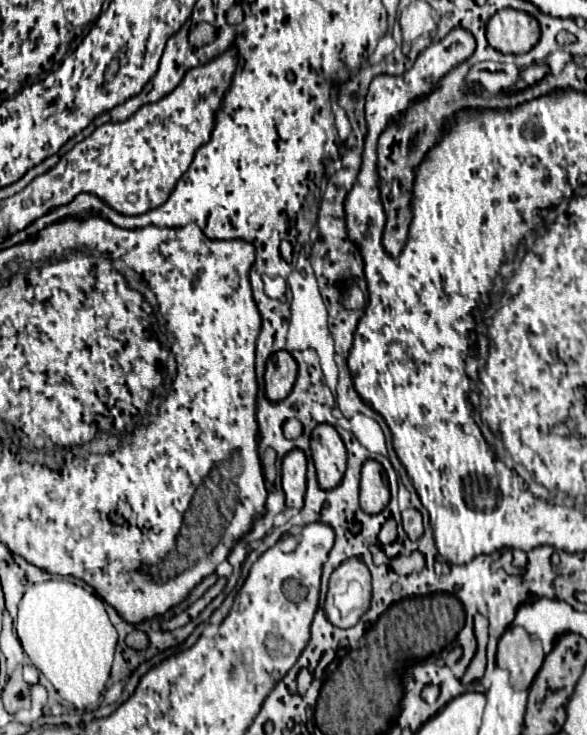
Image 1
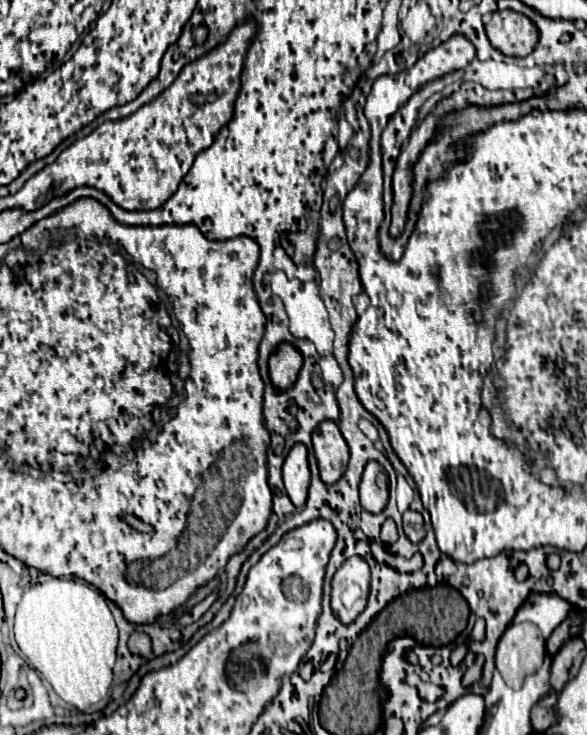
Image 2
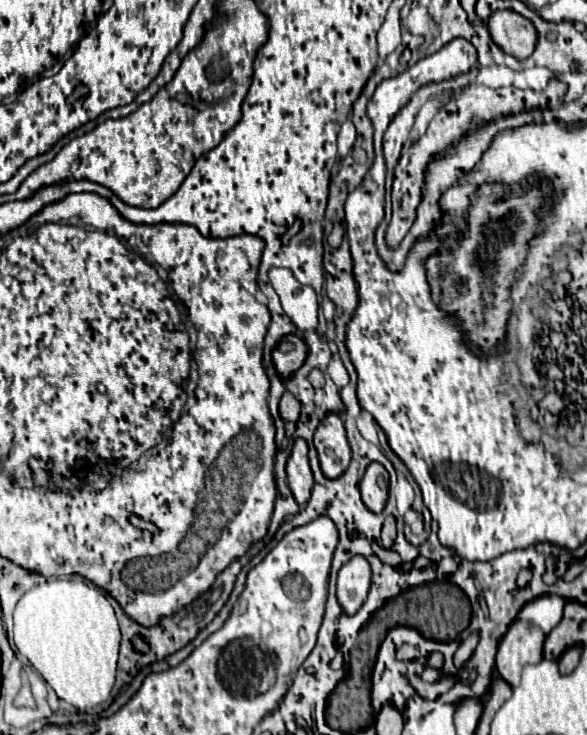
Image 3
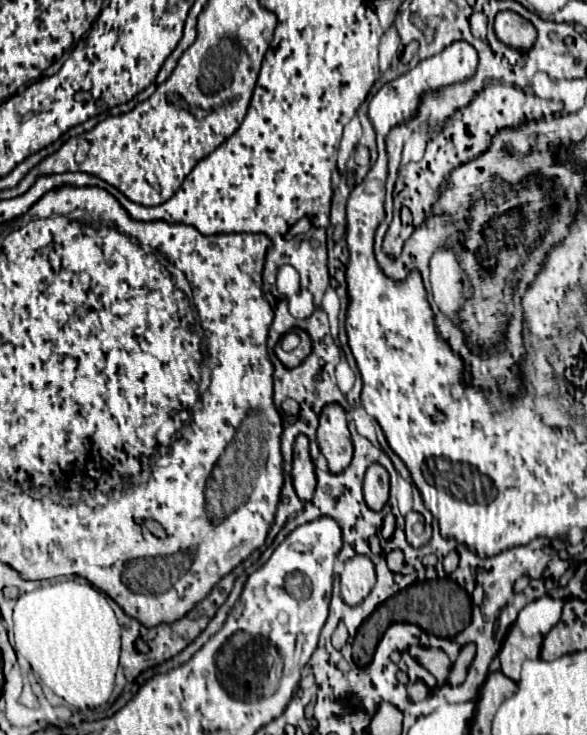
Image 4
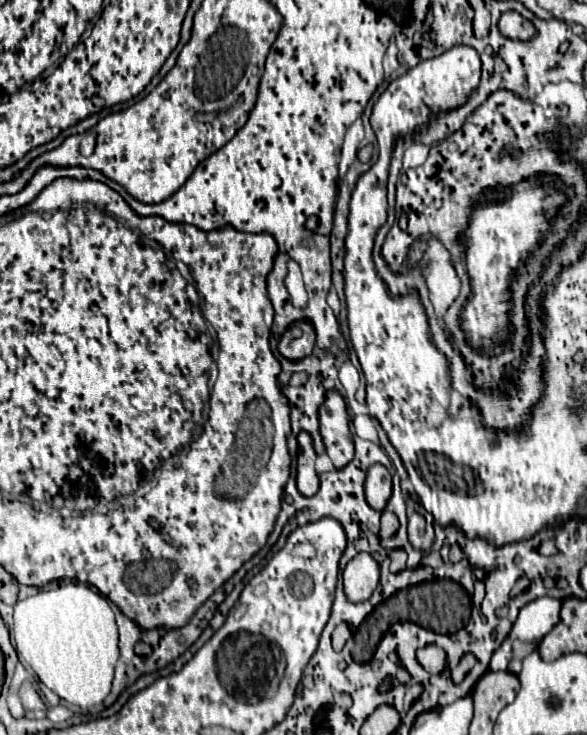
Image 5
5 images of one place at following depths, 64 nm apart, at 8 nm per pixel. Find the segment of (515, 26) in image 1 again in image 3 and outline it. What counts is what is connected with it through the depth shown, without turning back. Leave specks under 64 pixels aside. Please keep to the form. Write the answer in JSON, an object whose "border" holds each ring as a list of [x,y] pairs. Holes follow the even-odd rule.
{"border":[[[498,10],[490,16],[488,30],[492,40],[518,60],[528,58],[536,46],[536,28],[524,16],[512,10]]]}

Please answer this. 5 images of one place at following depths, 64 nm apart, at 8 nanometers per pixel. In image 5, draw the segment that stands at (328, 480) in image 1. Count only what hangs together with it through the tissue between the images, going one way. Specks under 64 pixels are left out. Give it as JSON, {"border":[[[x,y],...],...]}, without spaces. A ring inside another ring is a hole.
{"border":[[[328,390],[328,396],[320,406],[320,434],[326,446],[326,454],[334,466],[346,466],[354,456],[354,444],[348,430],[346,404],[338,390]]]}

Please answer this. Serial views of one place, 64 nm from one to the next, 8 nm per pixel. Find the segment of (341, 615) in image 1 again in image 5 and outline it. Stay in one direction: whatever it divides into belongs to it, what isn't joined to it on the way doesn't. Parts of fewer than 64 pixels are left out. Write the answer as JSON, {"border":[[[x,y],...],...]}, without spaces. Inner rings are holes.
{"border":[[[360,552],[342,572],[344,592],[350,602],[364,602],[372,596],[380,582],[380,566],[368,552]]]}

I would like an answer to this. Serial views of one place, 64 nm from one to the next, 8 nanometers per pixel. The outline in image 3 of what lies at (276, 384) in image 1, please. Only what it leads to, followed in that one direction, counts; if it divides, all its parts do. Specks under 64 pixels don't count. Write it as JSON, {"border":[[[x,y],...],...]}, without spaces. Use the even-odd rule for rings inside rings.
{"border":[[[298,334],[294,336],[294,346],[296,346],[296,348],[290,350],[290,352],[274,350],[274,354],[272,354],[274,366],[276,366],[276,370],[278,370],[278,374],[280,374],[282,378],[294,374],[294,372],[304,364],[304,360],[306,360],[306,356],[308,356],[308,346],[306,346],[306,342],[304,342],[302,336],[298,336]]]}

